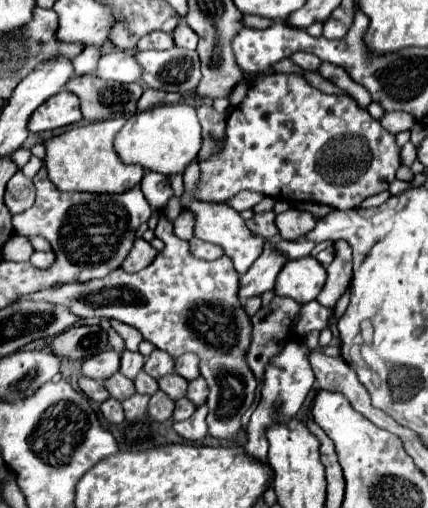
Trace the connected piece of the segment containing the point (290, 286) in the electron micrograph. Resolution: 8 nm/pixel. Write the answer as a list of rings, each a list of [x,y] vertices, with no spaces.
[[[304,256],[300,260],[288,260],[286,266],[280,270],[276,278],[274,292],[276,296],[286,296],[296,300],[298,304],[306,304],[316,300],[322,286],[326,282],[326,270],[322,264],[312,258]]]

